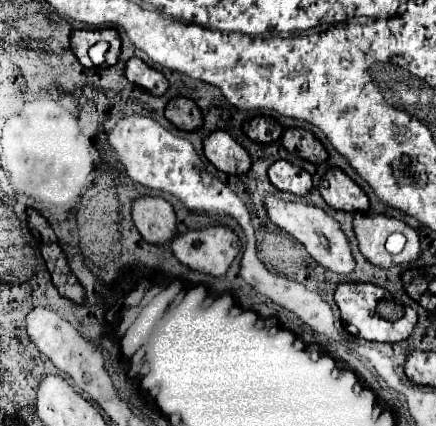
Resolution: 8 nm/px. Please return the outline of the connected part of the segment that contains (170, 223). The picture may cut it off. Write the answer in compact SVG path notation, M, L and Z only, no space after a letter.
M138 197L132 207L132 219L142 239L150 245L170 243L178 235L174 209L162 197Z

